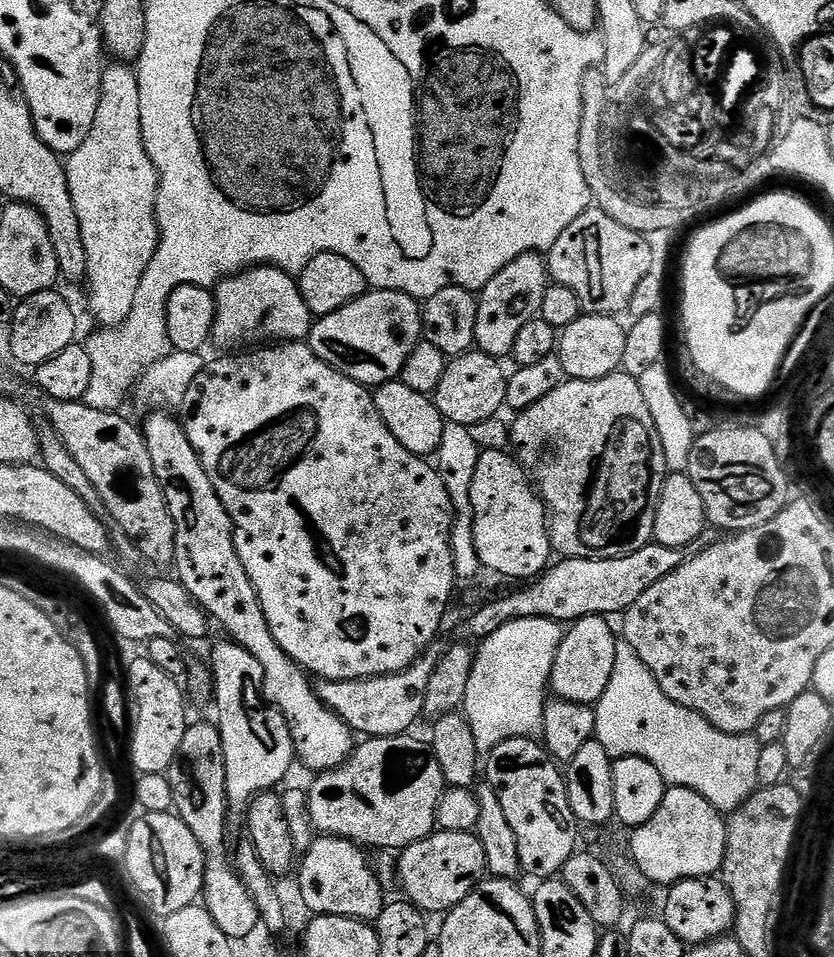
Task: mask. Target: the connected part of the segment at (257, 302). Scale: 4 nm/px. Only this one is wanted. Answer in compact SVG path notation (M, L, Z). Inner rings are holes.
M261 266L230 276L215 285L214 295L216 317L212 340L220 350L240 350L269 342L304 342L312 330L314 317L302 298L299 283L280 268Z

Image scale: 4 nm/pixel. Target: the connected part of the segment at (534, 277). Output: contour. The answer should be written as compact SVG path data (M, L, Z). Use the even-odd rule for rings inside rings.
M534 252L514 258L510 266L494 274L494 278L490 278L487 286L479 289L478 292L475 347L487 356L511 357L512 347L518 338L518 330L522 330L526 322L539 317L542 298L546 298L549 283L550 277L545 257Z

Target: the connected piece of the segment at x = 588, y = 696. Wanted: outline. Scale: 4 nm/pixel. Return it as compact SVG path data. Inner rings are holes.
M590 615L573 621L565 631L563 642L556 650L554 666L549 676L551 691L559 699L593 705L605 693L610 675L614 672L617 646L620 643L610 624L607 617Z

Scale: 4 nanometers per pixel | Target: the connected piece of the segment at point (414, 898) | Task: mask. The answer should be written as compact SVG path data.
M437 830L399 853L399 887L421 912L447 914L457 908L485 879L487 856L475 832Z

